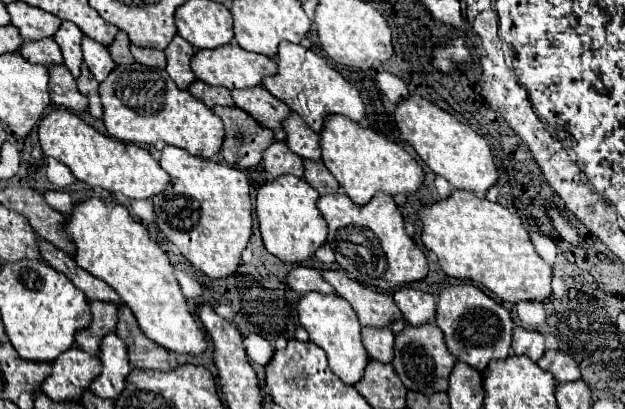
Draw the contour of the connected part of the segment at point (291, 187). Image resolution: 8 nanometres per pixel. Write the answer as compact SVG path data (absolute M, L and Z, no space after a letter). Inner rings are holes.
M280 176L266 182L256 196L256 216L264 246L270 254L280 258L284 264L302 264L314 256L314 252L326 244L328 224L316 208L320 194L296 176Z

